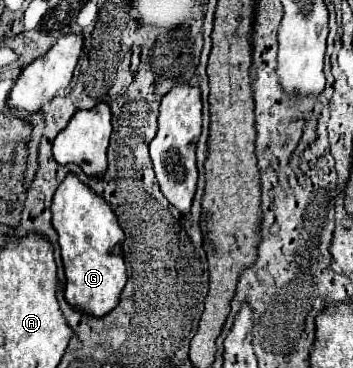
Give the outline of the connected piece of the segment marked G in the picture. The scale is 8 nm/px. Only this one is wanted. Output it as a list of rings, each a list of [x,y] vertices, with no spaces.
[[[68,174],[58,186],[52,206],[52,226],[58,232],[58,244],[62,250],[64,264],[64,298],[78,312],[88,312],[90,316],[106,316],[118,306],[120,294],[126,284],[126,266],[122,256],[122,228],[100,196],[94,196],[86,184],[82,184],[74,174]]]

